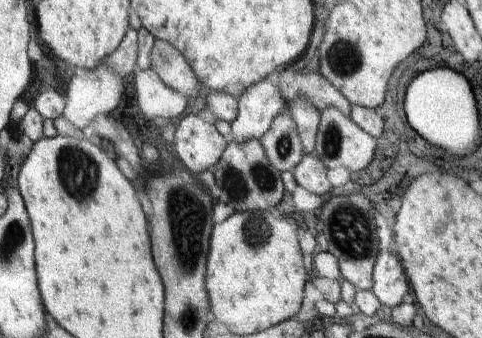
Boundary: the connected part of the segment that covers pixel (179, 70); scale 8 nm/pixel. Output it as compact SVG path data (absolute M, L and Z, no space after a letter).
M154 41L150 49L150 71L156 71L160 81L184 97L194 97L200 81L194 77L184 55L168 41Z

